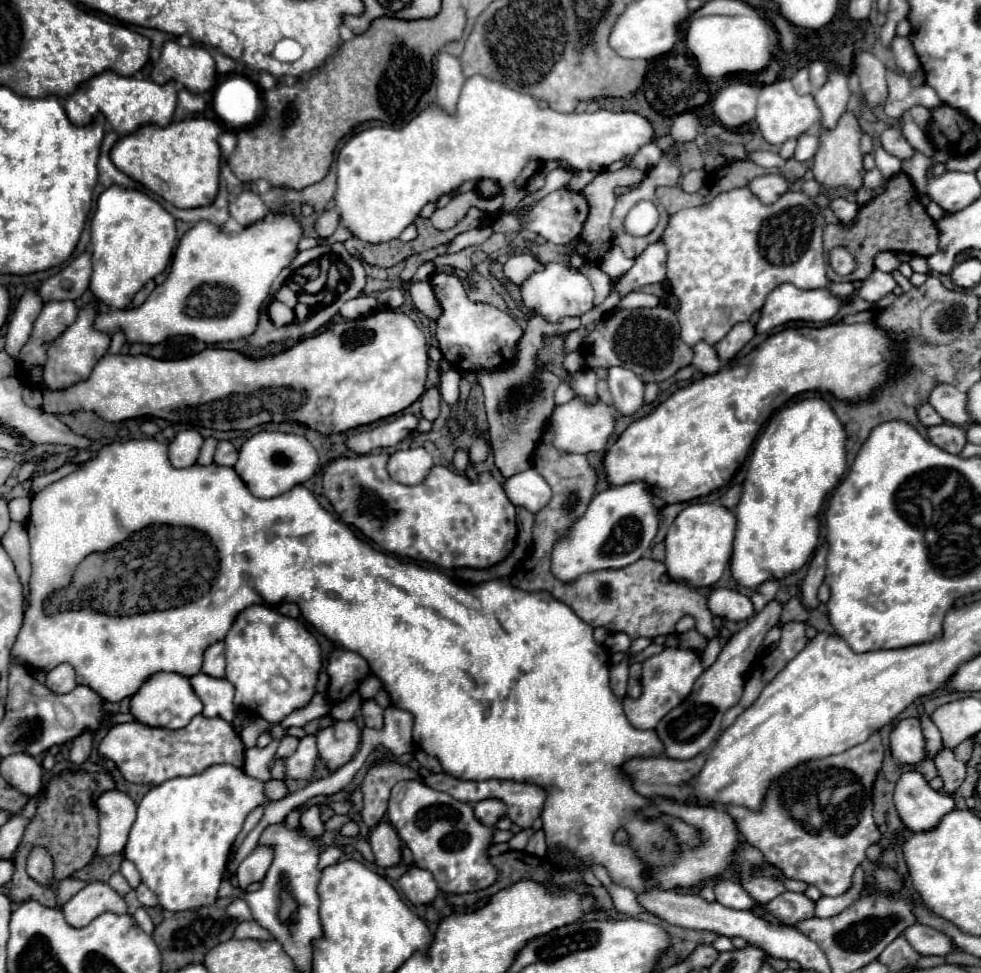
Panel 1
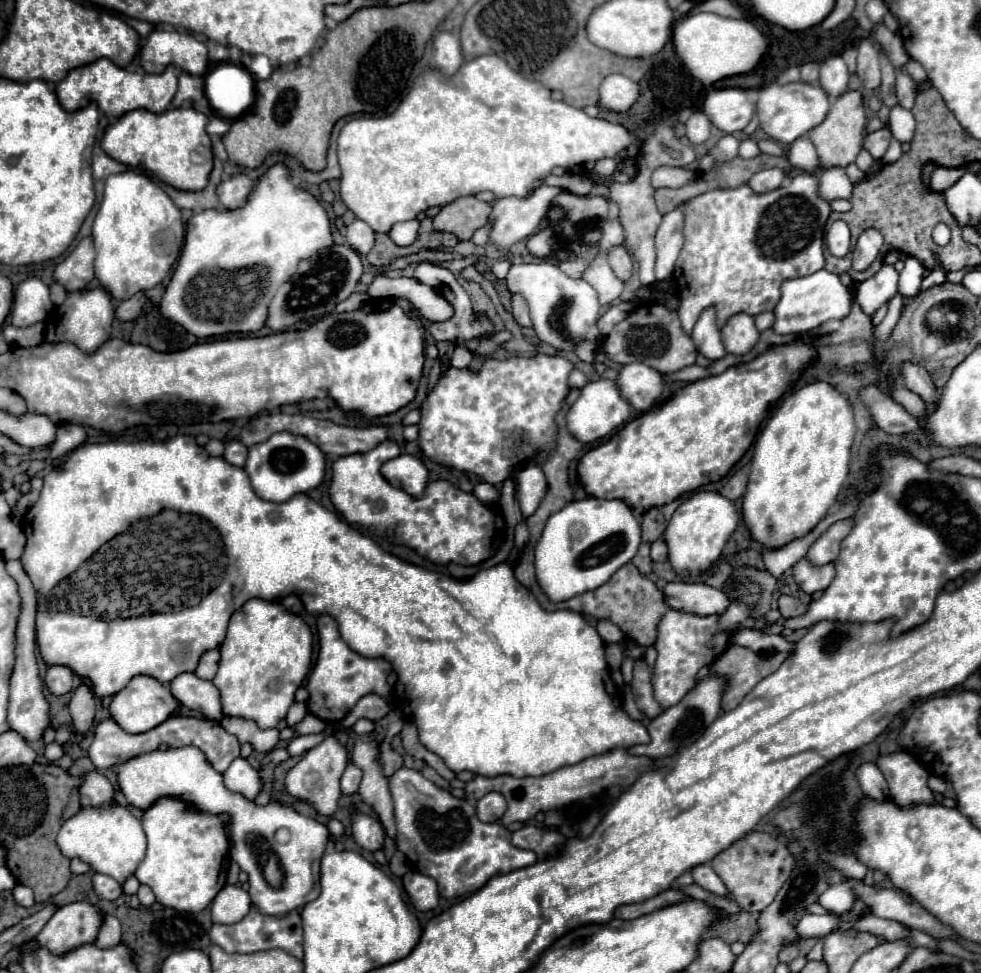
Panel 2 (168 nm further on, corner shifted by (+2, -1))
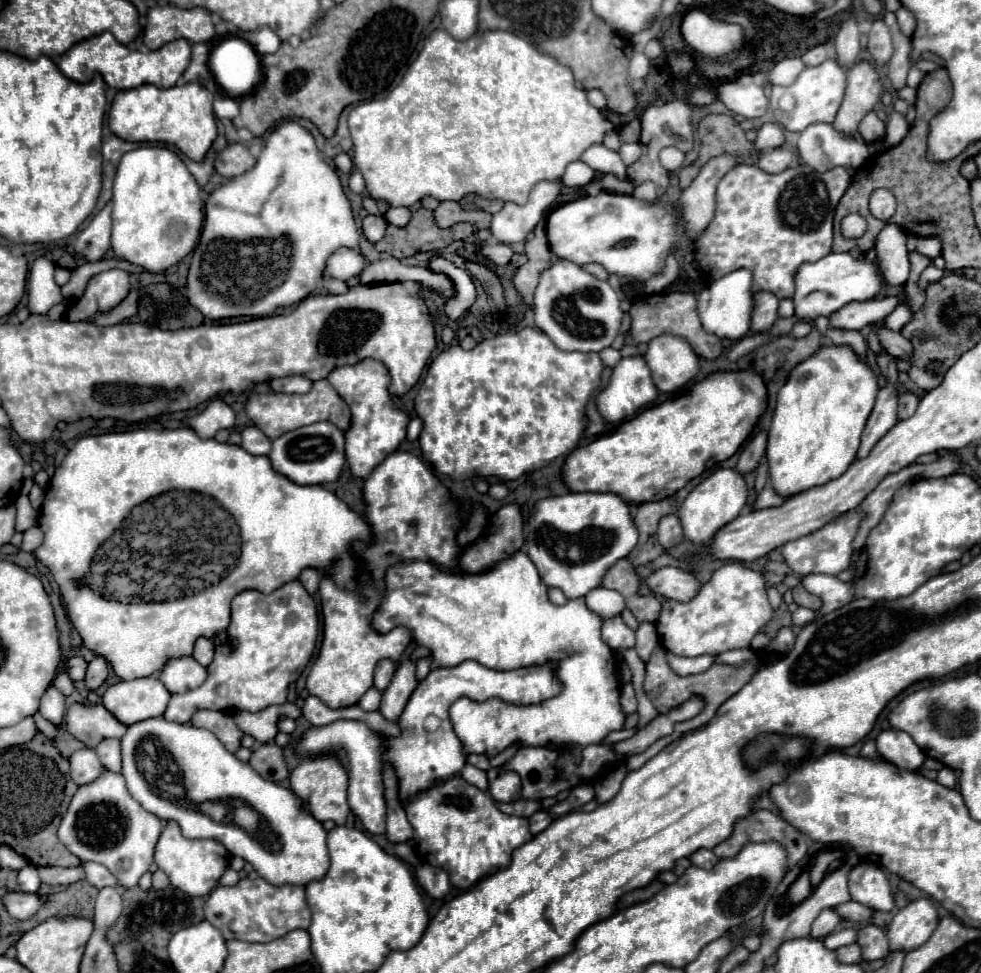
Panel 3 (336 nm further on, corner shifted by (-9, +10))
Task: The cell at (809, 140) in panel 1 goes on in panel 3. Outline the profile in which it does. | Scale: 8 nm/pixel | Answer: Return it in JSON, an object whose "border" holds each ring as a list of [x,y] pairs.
{"border":[[[815,123],[801,131],[797,147],[803,163],[817,171],[833,167],[859,169],[869,157],[865,141],[855,135],[841,135],[827,123]]]}

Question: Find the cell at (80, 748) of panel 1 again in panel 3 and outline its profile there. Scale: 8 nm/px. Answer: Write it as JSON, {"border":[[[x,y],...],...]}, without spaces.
{"border":[[[95,657],[95,659],[89,663],[89,667],[87,667],[87,675],[85,675],[85,687],[87,687],[89,691],[99,689],[99,687],[105,683],[107,675],[109,675],[107,661],[105,661],[103,657]]]}

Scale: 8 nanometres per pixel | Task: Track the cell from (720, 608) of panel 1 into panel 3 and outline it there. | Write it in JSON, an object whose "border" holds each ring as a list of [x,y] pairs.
{"border":[[[679,567],[657,569],[653,575],[647,577],[647,583],[657,595],[679,603],[687,603],[703,587],[703,583],[691,571]]]}

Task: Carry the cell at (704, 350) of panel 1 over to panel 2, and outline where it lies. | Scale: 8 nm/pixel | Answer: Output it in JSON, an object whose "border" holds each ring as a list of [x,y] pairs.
{"border":[[[714,306],[706,308],[700,314],[700,318],[692,330],[692,338],[694,338],[694,344],[698,346],[698,352],[704,354],[706,358],[720,360],[726,356],[726,350],[722,344],[722,332],[716,324],[716,308]]]}

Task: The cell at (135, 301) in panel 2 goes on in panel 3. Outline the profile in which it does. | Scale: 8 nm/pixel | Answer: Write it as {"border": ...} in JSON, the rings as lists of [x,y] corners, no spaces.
{"border":[[[131,289],[131,293],[111,311],[107,313],[99,313],[93,317],[93,321],[97,325],[117,325],[123,323],[125,319],[137,315],[137,299],[139,299],[139,289]]]}

